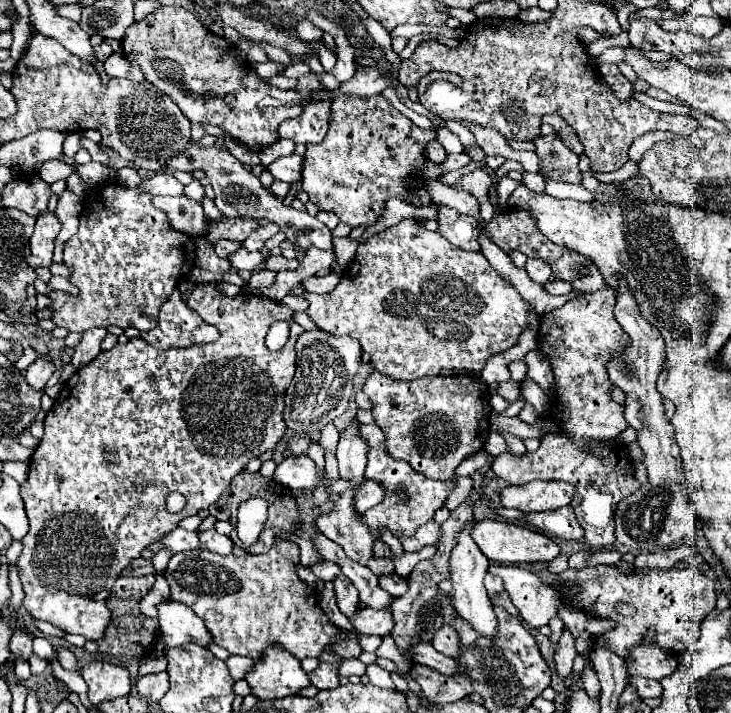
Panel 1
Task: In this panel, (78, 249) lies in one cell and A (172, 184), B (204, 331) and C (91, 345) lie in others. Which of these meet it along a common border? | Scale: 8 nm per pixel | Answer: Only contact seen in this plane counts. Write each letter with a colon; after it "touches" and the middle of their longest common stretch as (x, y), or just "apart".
A: touches (143, 192)
B: touches (158, 311)
C: touches (93, 327)

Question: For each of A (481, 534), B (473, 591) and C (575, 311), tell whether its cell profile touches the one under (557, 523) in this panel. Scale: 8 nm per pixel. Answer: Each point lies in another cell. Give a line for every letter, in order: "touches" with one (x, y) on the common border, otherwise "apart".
A: touches (541, 532)
B: apart
C: touches (581, 526)

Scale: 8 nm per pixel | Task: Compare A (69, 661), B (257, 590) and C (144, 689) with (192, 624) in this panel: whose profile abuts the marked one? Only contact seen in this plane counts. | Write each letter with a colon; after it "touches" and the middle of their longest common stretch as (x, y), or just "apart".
A: apart
B: touches (195, 614)
C: apart

